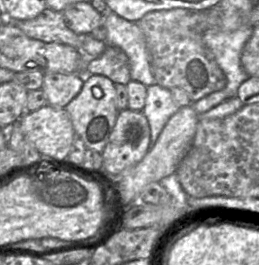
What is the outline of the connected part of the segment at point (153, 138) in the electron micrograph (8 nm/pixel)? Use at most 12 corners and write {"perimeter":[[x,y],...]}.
{"perimeter":[[147,87],[143,114],[150,127],[150,149],[181,107],[171,90]]}

